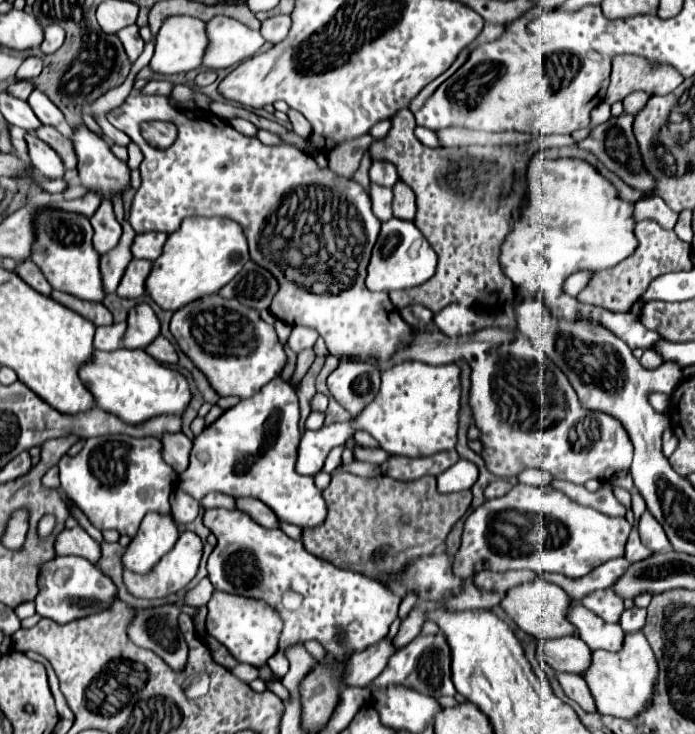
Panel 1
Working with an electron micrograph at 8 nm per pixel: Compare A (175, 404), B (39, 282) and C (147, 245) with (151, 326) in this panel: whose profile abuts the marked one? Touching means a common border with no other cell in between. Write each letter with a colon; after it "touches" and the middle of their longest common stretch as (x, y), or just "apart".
A: touches (132, 349)
B: apart
C: apart

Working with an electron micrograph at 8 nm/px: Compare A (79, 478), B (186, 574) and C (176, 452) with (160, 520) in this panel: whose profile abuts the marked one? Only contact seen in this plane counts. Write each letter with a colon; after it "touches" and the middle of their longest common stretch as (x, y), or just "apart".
A: touches (144, 517)
B: touches (156, 563)
C: apart

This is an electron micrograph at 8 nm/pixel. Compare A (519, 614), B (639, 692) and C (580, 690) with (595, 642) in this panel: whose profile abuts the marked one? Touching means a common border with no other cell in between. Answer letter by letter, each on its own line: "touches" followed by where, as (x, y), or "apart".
A: touches (567, 619)
B: touches (609, 650)
C: apart

